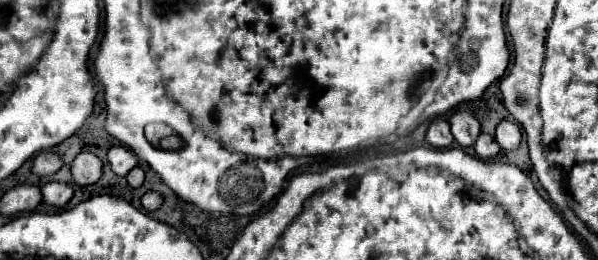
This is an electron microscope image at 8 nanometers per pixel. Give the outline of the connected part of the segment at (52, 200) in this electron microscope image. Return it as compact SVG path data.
M52 181L52 183L46 183L42 187L42 197L46 203L50 205L56 205L56 207L64 207L70 199L72 199L74 191L68 183L58 183L58 181Z

